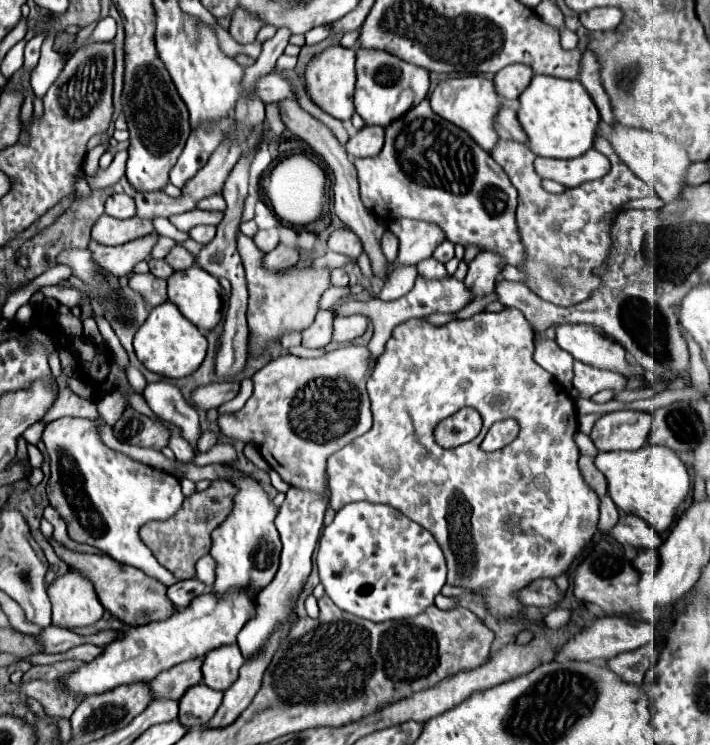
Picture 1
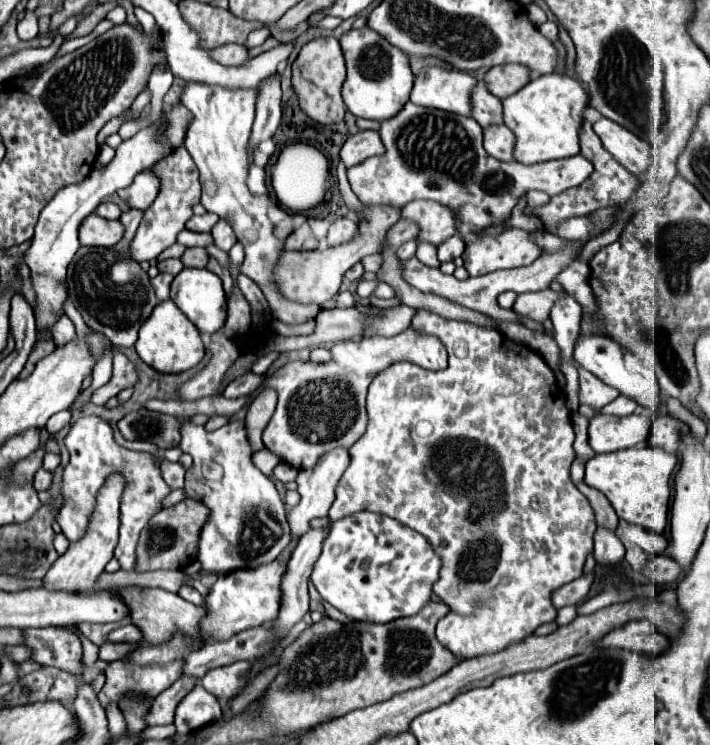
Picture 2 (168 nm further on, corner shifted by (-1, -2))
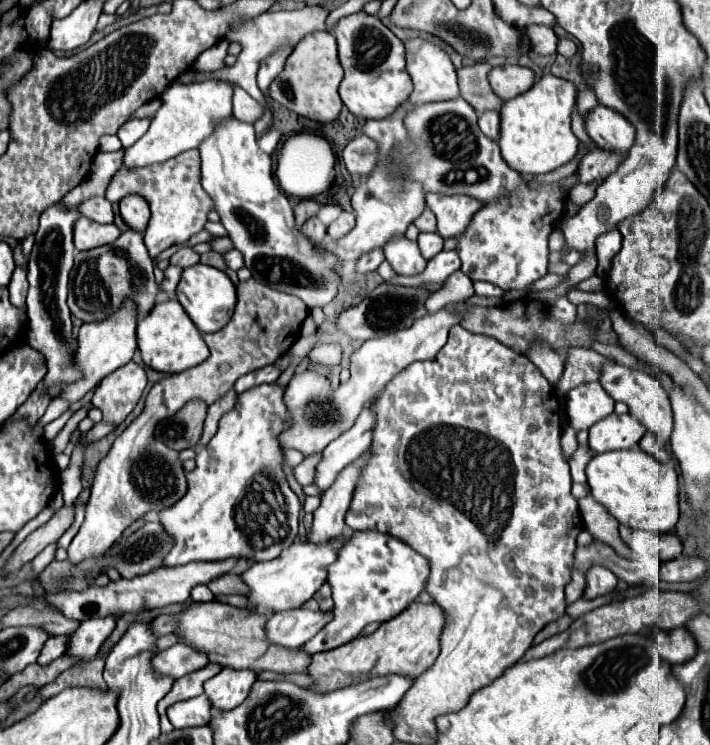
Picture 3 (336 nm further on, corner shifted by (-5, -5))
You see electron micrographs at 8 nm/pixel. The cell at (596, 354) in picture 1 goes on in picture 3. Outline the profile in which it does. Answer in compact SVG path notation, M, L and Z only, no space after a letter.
M605 363L601 367L601 377L599 377L603 389L615 399L615 401L623 401L627 407L629 407L629 413L639 419L647 431L655 433L657 439L661 439L661 443L667 445L669 441L669 435L673 431L673 417L671 417L671 401L669 401L669 395L665 393L665 389L661 387L661 383L651 377L649 373L645 371L635 371L635 369L629 369L625 365L619 365L619 363Z

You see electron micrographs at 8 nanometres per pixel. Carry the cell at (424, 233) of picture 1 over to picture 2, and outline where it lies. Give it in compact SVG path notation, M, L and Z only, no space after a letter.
M413 200L413 204L403 208L403 218L409 218L421 226L417 240L425 240L435 246L457 234L453 212L449 212L449 208L443 204L435 204L433 200Z

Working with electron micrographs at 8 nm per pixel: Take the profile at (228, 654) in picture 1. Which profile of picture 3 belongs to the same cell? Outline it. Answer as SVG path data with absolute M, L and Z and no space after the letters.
M223 667L215 677L205 681L205 695L215 709L229 711L235 709L243 699L247 699L255 681L257 675L251 669L237 671Z

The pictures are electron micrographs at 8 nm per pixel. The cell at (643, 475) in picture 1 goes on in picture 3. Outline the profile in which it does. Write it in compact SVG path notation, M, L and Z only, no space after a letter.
M621 449L595 455L587 465L591 495L609 509L619 523L633 529L669 533L679 519L679 481L671 463L661 463L641 449Z

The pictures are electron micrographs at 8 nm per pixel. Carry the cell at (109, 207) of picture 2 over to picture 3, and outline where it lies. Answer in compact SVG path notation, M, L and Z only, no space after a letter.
M91 197L81 203L81 215L97 223L113 223L113 209L105 197Z

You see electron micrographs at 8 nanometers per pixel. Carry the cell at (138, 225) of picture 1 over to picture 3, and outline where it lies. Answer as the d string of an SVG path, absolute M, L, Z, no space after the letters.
M87 217L77 219L77 227L73 229L73 237L75 237L75 247L79 251L87 251L87 249L95 249L101 245L109 245L113 243L117 237L121 235L117 225L101 225L95 223Z

